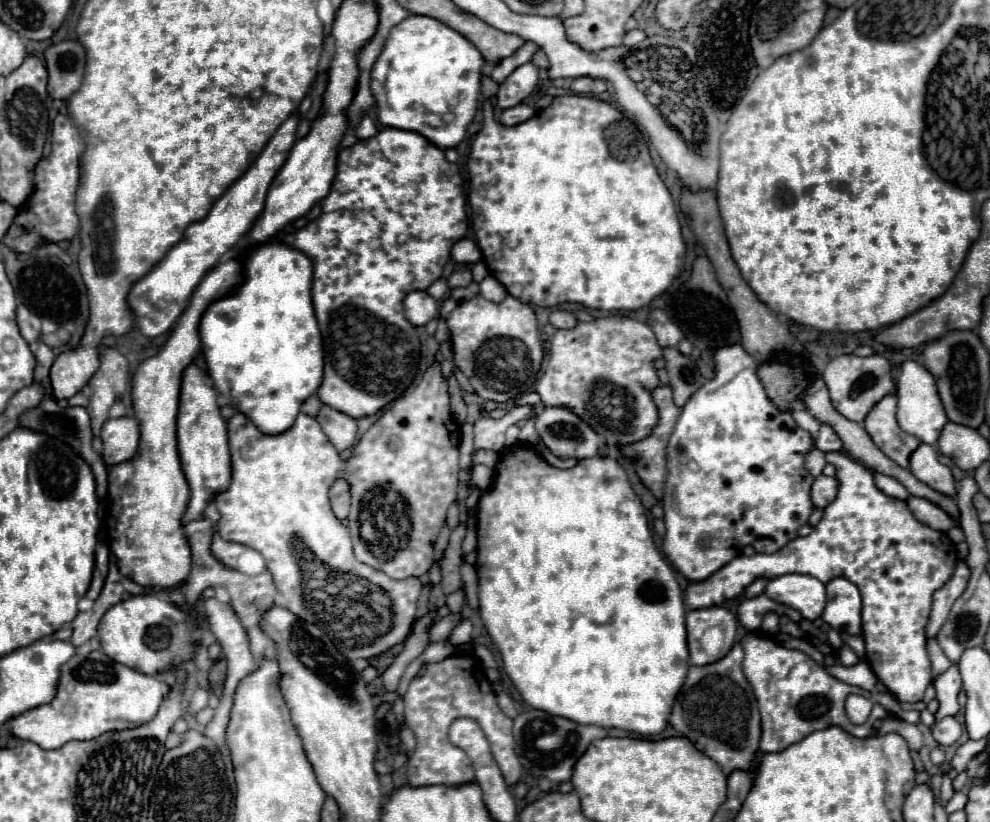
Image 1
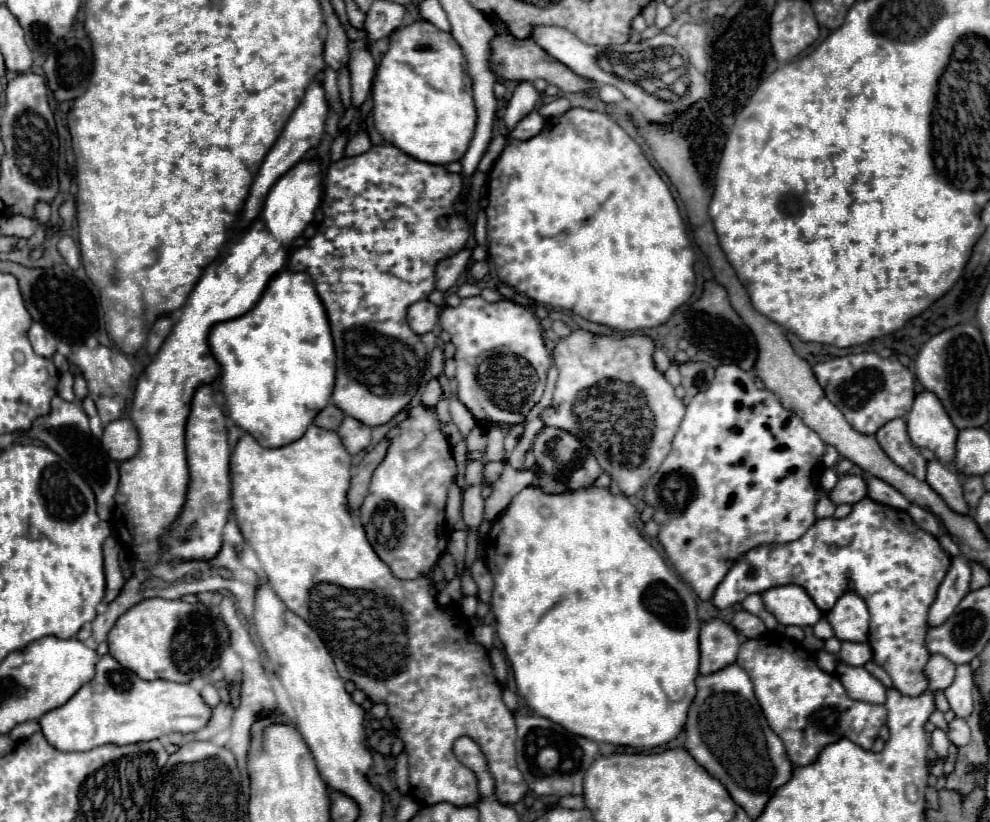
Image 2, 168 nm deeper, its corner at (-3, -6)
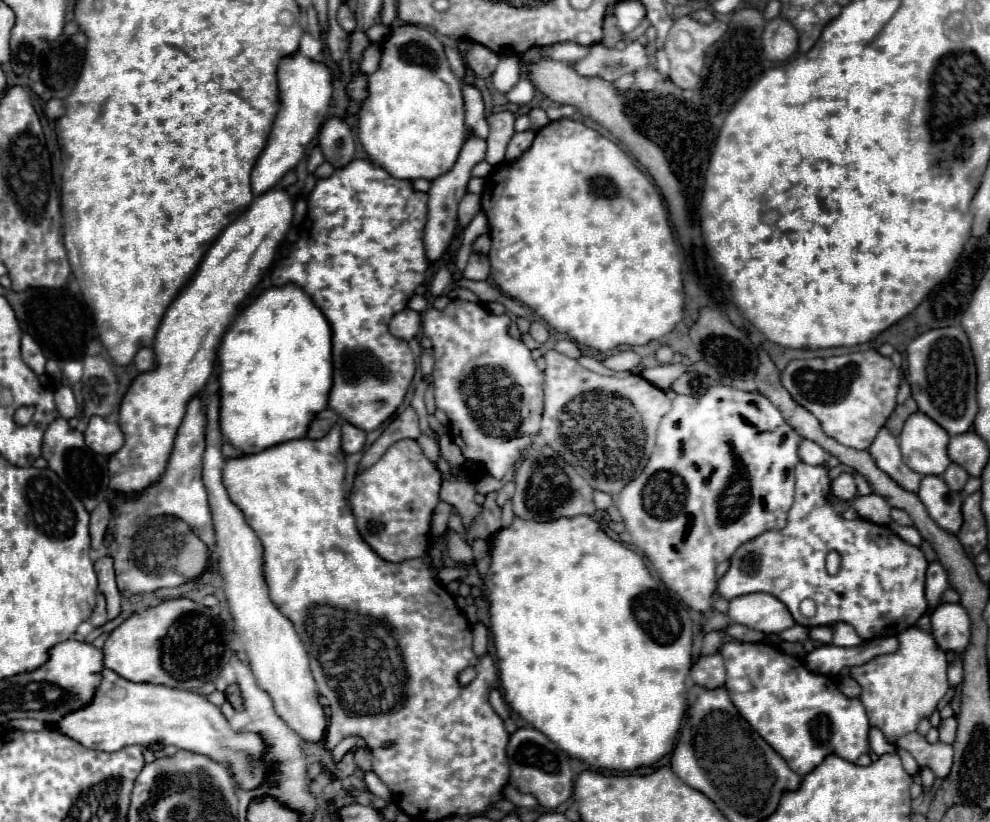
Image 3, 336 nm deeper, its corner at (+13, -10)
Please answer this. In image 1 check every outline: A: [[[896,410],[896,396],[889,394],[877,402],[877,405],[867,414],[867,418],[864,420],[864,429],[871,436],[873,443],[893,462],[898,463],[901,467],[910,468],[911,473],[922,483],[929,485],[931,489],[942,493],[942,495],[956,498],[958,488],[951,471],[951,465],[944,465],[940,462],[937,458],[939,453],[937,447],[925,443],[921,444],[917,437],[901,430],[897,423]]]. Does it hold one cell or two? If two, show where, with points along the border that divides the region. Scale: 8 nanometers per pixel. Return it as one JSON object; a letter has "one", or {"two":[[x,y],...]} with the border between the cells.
{"A":{"two":[[921,444],[910,455],[910,467]]}}

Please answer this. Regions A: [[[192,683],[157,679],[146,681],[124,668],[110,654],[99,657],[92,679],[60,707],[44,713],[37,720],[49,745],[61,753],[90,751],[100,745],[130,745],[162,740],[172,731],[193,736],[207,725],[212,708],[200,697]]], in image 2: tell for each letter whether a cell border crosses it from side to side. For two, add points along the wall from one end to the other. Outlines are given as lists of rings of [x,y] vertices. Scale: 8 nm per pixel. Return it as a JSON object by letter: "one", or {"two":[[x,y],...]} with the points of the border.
{"A":"one"}

